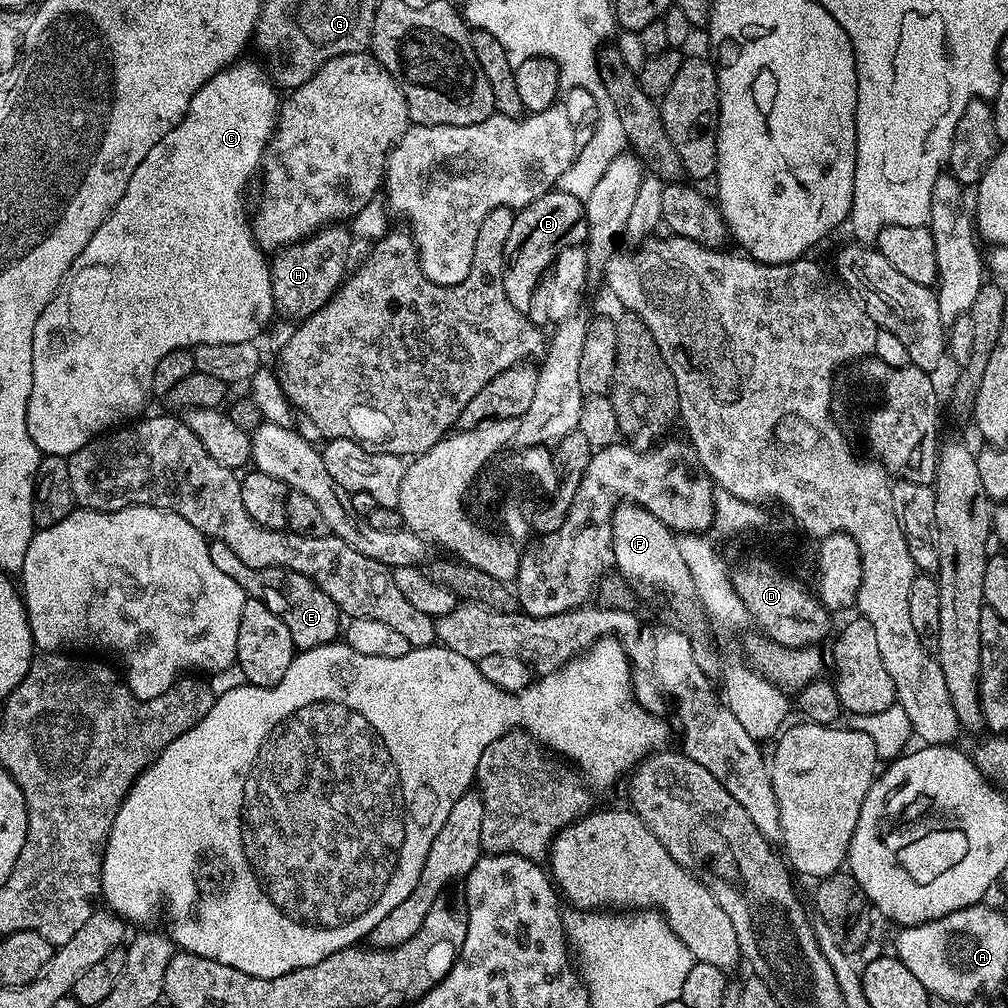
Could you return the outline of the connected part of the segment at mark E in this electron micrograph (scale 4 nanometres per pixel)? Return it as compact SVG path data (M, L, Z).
M211 541L208 549L214 566L218 566L222 574L230 574L230 578L234 578L238 586L242 586L245 594L270 606L270 610L274 610L274 614L278 614L278 618L286 622L286 630L290 630L290 638L295 642L297 649L337 643L342 632L342 613L330 598L330 594L323 592L313 580L285 568L246 566L246 562L242 562L242 558L238 558L238 554L234 554L230 546L226 546L226 542Z

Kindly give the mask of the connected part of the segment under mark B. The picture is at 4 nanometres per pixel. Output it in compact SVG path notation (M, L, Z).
M553 190L542 194L542 198L534 198L534 202L519 209L518 216L519 227L524 227L524 232L514 230L510 238L506 238L504 285L506 298L510 298L514 310L527 314L536 288L555 265L556 255L563 248L574 248L585 243L587 210L585 201L579 200L574 194Z

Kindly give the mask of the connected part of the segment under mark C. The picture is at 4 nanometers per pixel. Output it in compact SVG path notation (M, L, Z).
M241 59L239 62L233 62L227 65L221 72L211 73L208 77L208 81L194 94L194 98L190 102L186 114L178 122L178 126L174 126L174 130L170 130L170 134L166 134L166 136L158 142L158 146L154 146L154 150L150 150L150 154L146 154L146 158L142 158L138 170L134 170L134 174L130 174L130 180L126 186L126 194L122 194L118 206L114 206L114 210L108 215L106 222L102 222L102 226L98 226L98 230L94 230L94 238L90 238L90 242L86 242L86 250L82 250L82 254L78 254L78 258L74 258L74 262L70 266L68 273L64 275L64 280L61 282L60 288L54 294L54 298L48 303L46 310L42 310L42 314L34 326L34 338L32 339L32 385L30 386L30 402L26 406L26 426L30 430L30 438L34 438L38 450L43 455L67 458L75 454L82 446L86 446L89 442L96 439L97 436L115 429L121 422L128 422L133 418L139 417L141 413L143 413L140 411L143 410L144 403L147 402L148 396L151 397L153 395L152 383L154 382L154 366L158 366L158 362L162 358L166 358L166 354L170 354L170 350L178 350L179 348L191 350L195 348L197 344L246 342L247 340L255 341L257 339L256 335L258 335L268 323L270 323L269 325L273 323L272 316L274 317L276 307L274 306L270 260L266 255L265 249L256 243L256 236L252 233L250 208L244 205L244 191L247 190L248 183L252 180L252 175L254 175L255 172L257 175L257 173L261 171L264 152L268 149L268 141L272 139L272 134L276 130L276 121L280 115L282 100L281 97L276 97L278 88L274 83L273 77L269 75L267 71L264 73L265 65L263 63L261 63L262 65L255 64L252 60L243 60L244 59Z

